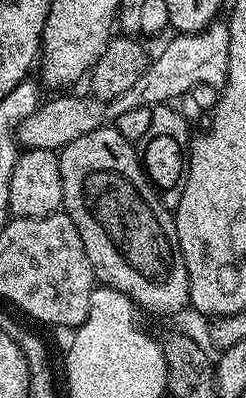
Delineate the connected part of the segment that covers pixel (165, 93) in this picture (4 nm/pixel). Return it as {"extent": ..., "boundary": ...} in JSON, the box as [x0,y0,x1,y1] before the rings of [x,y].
{"extent":[16,20,230,152],"boundary":[[[217,20],[211,22],[204,30],[199,30],[193,34],[175,35],[176,39],[161,52],[153,57],[148,64],[148,70],[134,83],[134,88],[126,88],[122,96],[111,97],[107,100],[95,96],[88,98],[60,98],[64,96],[52,96],[52,99],[37,106],[35,112],[26,116],[20,122],[20,127],[16,129],[16,141],[24,150],[55,150],[57,152],[64,149],[66,144],[78,140],[78,136],[86,136],[86,132],[94,132],[99,126],[107,126],[115,123],[115,118],[120,118],[123,114],[128,114],[131,110],[140,110],[143,106],[152,106],[155,102],[159,104],[167,103],[170,98],[176,98],[179,94],[187,95],[198,84],[210,84],[217,88],[223,87],[224,81],[228,79],[228,61],[230,60],[230,32],[227,21]]]}

